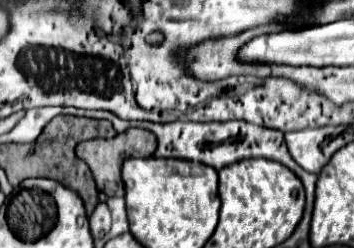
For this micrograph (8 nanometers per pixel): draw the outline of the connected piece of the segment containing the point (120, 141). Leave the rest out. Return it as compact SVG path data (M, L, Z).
M127 129L125 133L115 135L113 139L91 139L77 145L77 157L83 159L97 181L97 189L107 197L125 197L125 185L121 179L121 165L131 157L153 157L157 149L157 137L147 129Z

